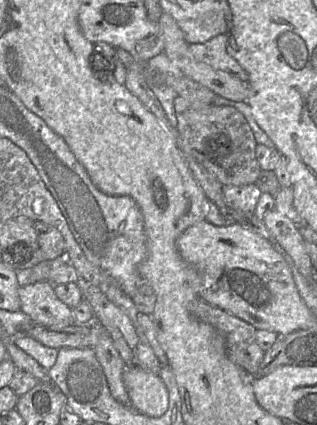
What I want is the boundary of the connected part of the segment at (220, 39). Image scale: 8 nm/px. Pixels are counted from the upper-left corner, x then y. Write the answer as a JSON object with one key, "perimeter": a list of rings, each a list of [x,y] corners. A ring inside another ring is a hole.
{"perimeter":[[[221,34],[205,43],[190,44],[189,50],[197,61],[215,70],[224,71],[240,81],[248,82],[248,73],[227,53],[226,44],[226,35]]]}

